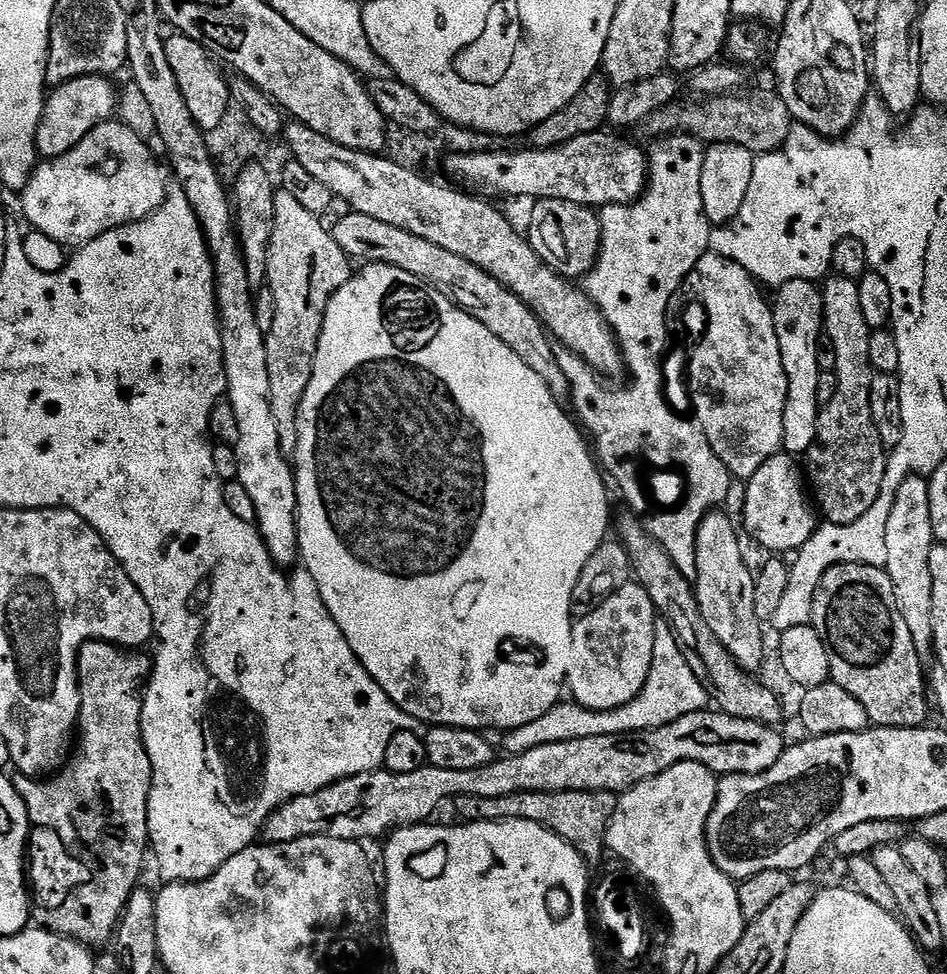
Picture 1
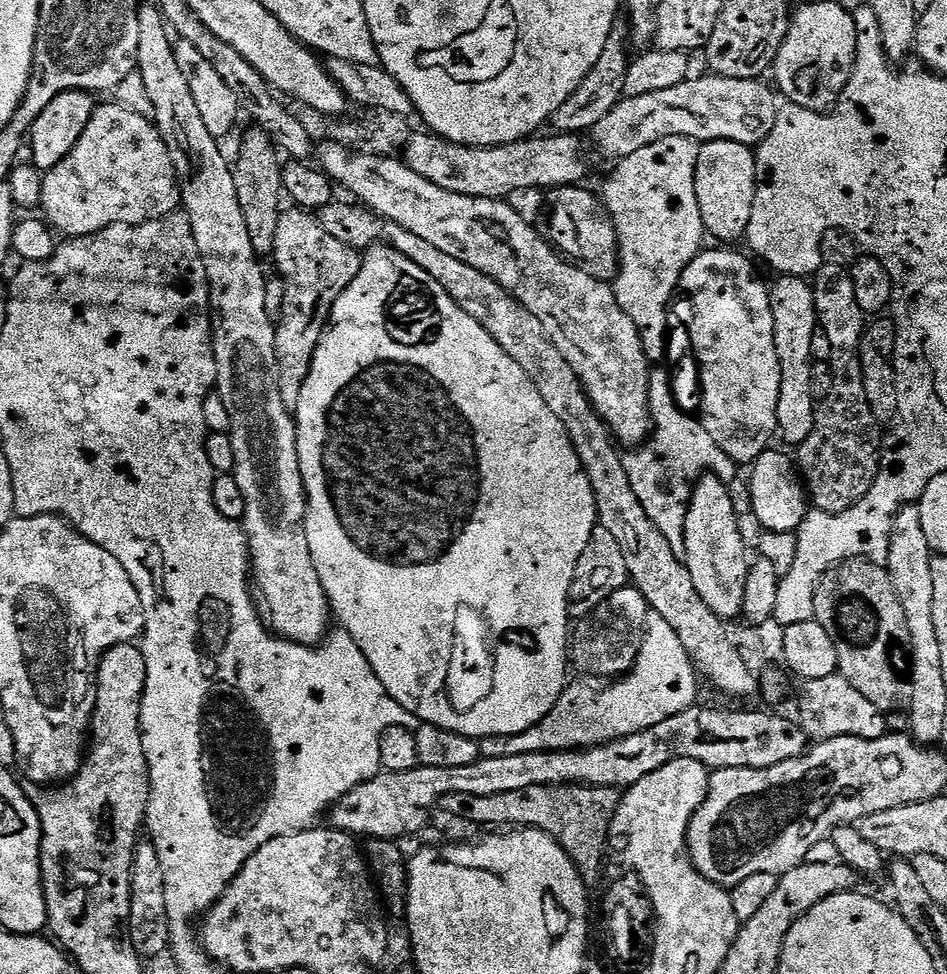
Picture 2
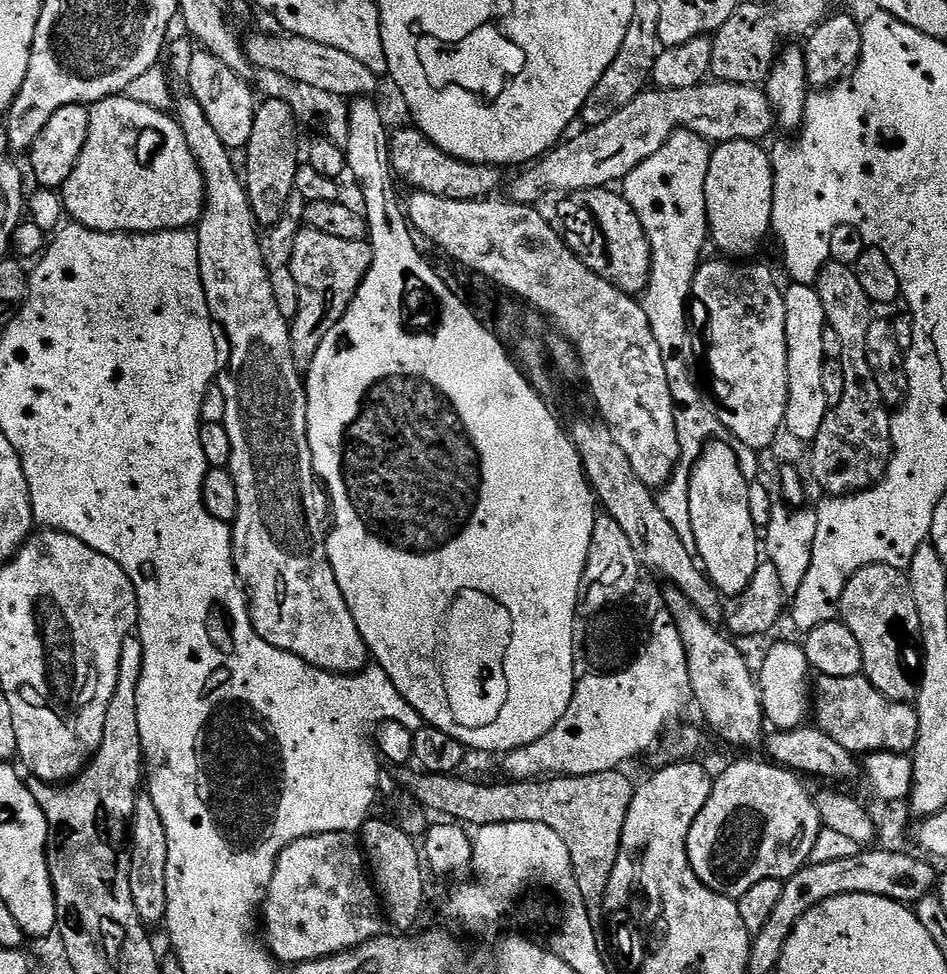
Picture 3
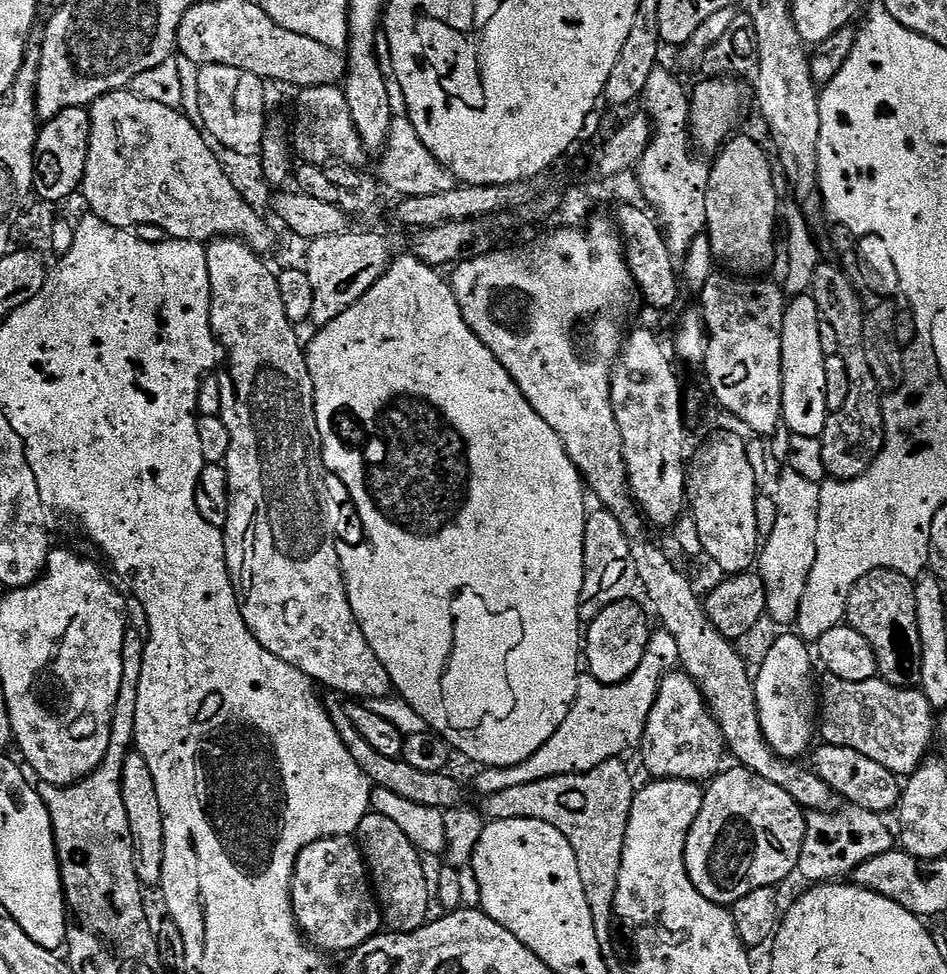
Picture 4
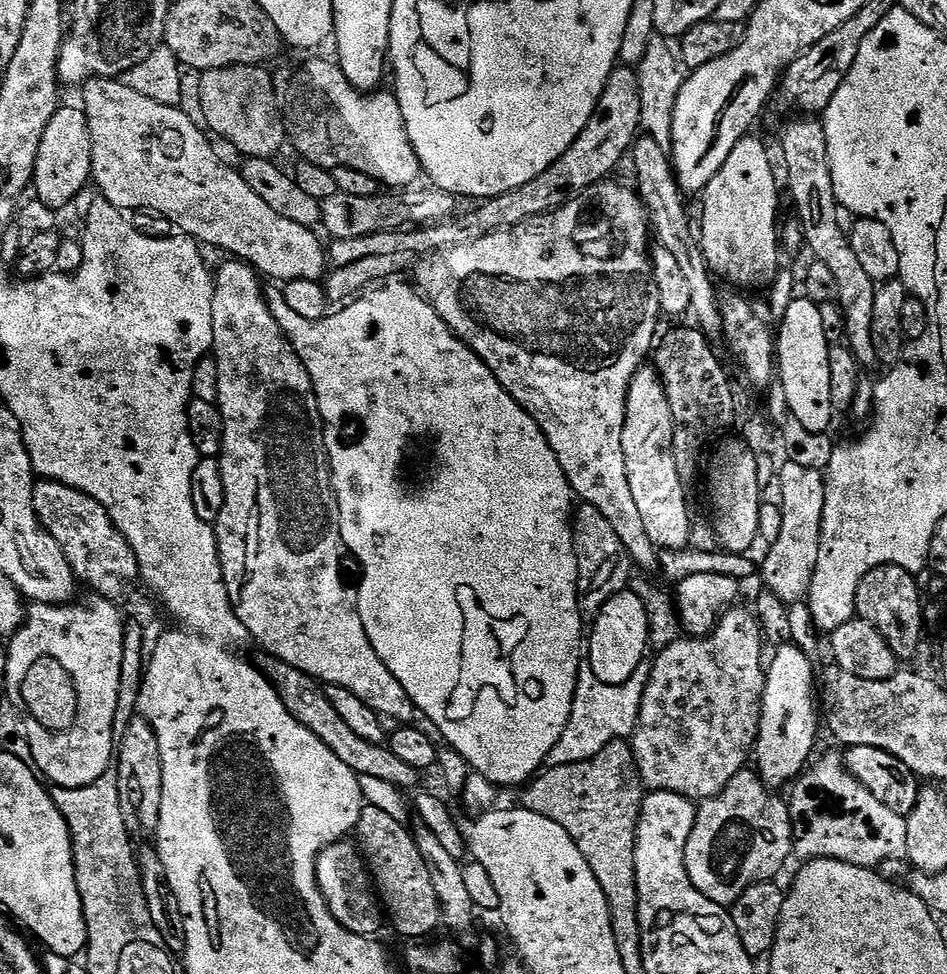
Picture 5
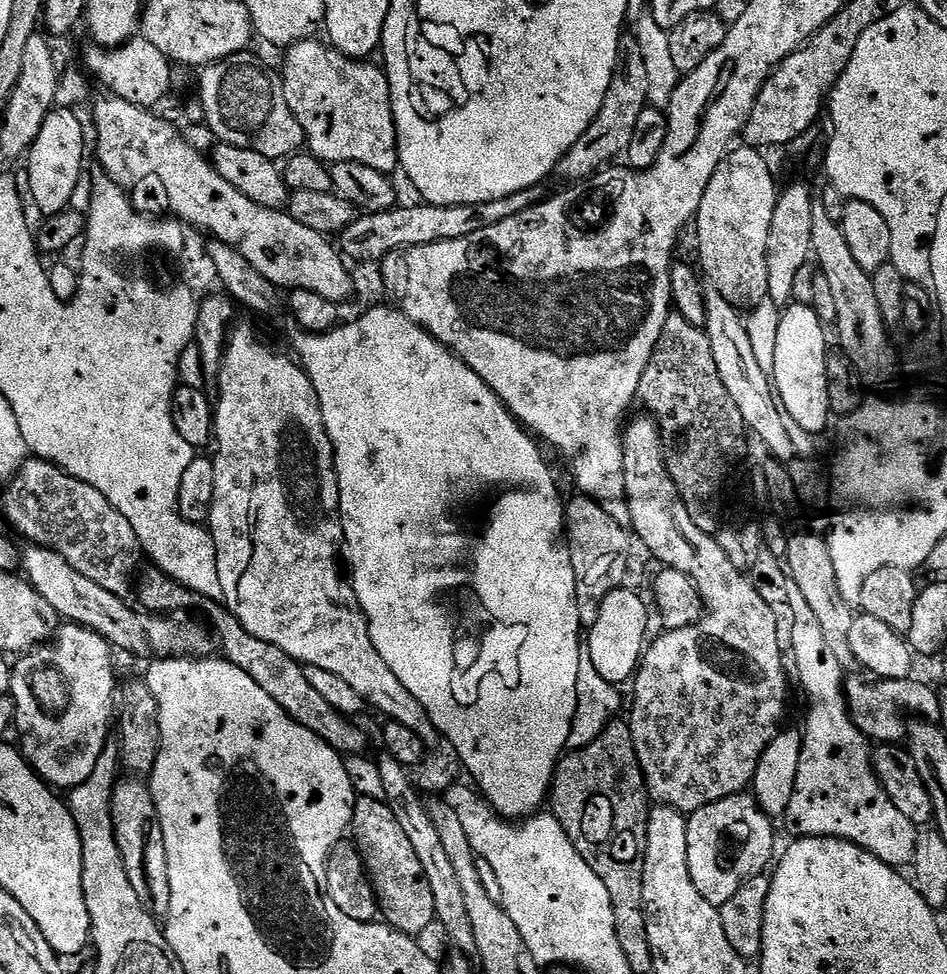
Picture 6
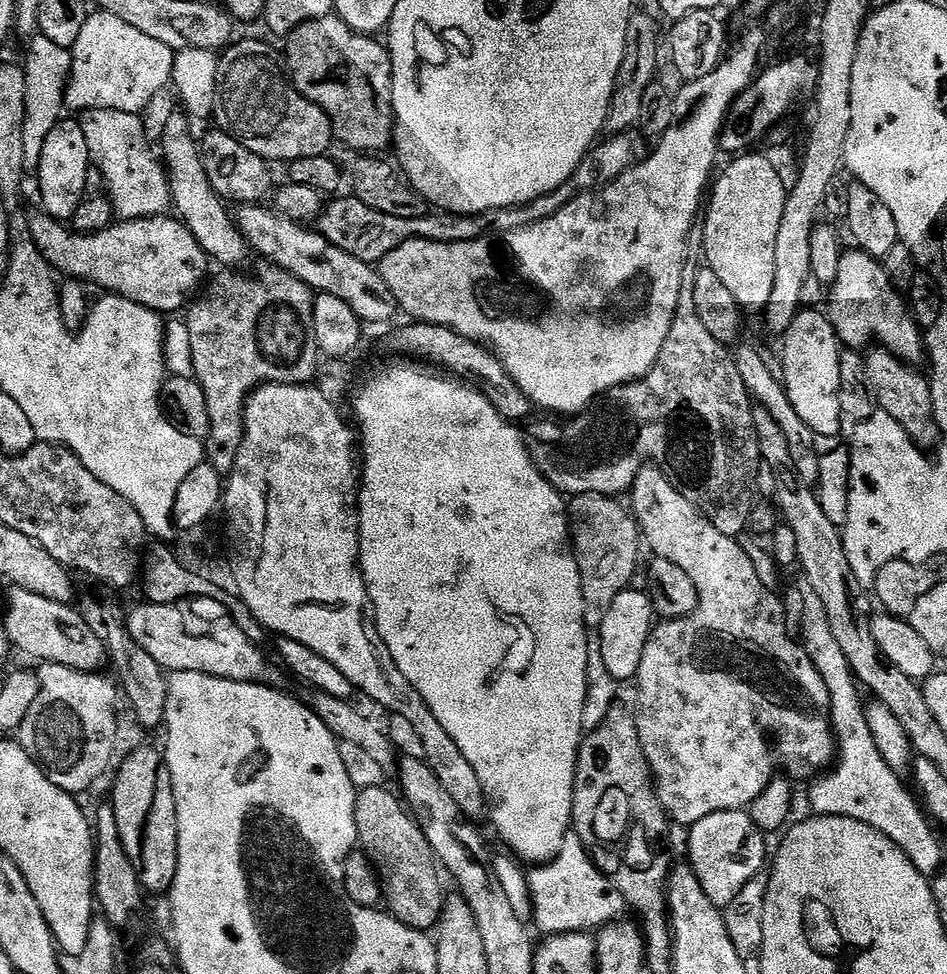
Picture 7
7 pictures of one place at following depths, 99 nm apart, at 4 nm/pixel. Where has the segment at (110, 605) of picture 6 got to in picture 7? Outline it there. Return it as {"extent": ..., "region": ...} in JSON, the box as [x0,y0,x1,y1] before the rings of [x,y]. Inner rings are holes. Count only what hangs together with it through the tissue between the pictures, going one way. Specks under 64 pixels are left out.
{"extent":[126,597,281,686],"region":[[[194,597],[170,605],[140,602],[137,608],[127,609],[126,623],[134,642],[142,646],[142,650],[146,650],[146,654],[150,654],[165,673],[193,672],[269,686],[281,683],[281,669],[263,656],[255,641],[242,634],[238,622],[226,614],[226,606],[210,597]]]}

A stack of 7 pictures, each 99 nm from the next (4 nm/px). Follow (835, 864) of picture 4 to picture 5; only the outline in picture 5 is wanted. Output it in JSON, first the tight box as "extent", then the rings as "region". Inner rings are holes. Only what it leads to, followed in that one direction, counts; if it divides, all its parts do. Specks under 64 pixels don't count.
{"extent":[788,752,907,868],"region":[[[830,752],[819,758],[795,781],[788,797],[792,822],[793,853],[803,861],[836,860],[863,868],[878,868],[886,862],[905,861],[907,817],[894,813],[886,807],[844,767],[843,755]]]}

